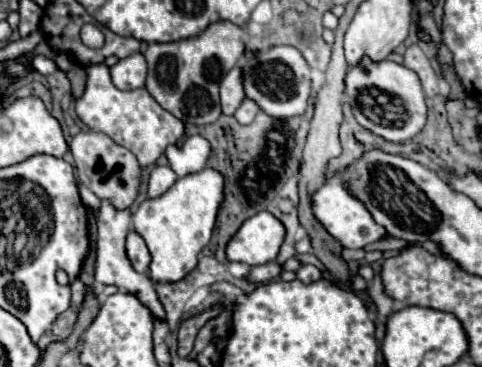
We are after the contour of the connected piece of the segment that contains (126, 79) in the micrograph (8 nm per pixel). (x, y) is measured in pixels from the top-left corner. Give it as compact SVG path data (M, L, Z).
M134 53L130 57L120 59L114 67L110 67L112 83L118 89L138 89L144 87L146 81L146 59L142 53Z

